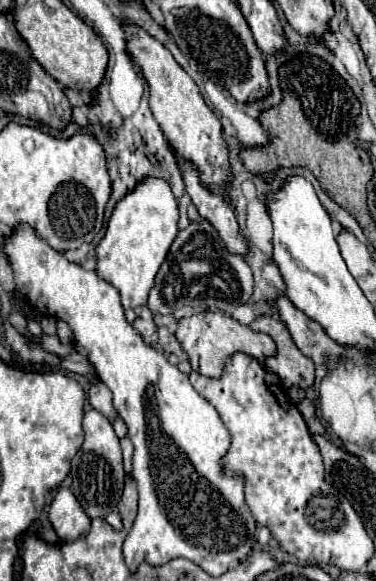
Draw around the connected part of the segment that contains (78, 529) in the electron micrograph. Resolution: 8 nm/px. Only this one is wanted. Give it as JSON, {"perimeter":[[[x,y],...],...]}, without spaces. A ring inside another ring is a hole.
{"perimeter":[[[59,488],[49,510],[49,520],[61,540],[71,542],[89,532],[89,516],[69,488]]]}

